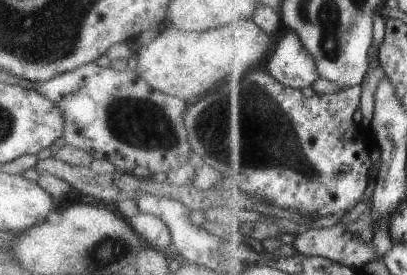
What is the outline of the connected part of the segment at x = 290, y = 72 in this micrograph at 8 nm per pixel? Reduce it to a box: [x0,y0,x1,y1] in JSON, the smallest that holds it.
[267,29,322,90]

